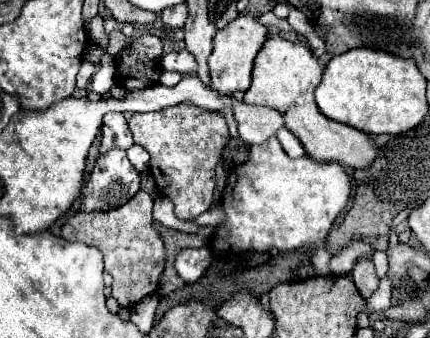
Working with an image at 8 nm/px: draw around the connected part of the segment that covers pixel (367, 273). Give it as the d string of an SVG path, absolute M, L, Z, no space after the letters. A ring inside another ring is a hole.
M359 259L357 261L357 265L355 265L355 285L365 299L371 297L373 291L377 291L379 277L375 275L375 267L373 267L371 259Z

